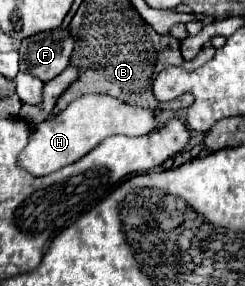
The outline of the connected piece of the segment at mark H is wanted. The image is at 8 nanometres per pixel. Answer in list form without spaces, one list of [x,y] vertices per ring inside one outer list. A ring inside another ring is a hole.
[[[87,94],[73,100],[63,112],[55,114],[53,118],[33,126],[27,148],[19,154],[17,164],[23,170],[27,170],[31,176],[45,176],[55,170],[61,170],[63,166],[77,162],[79,158],[83,158],[97,144],[101,144],[105,138],[113,134],[143,136],[159,126],[161,126],[161,120],[153,110],[125,104],[107,94]]]

